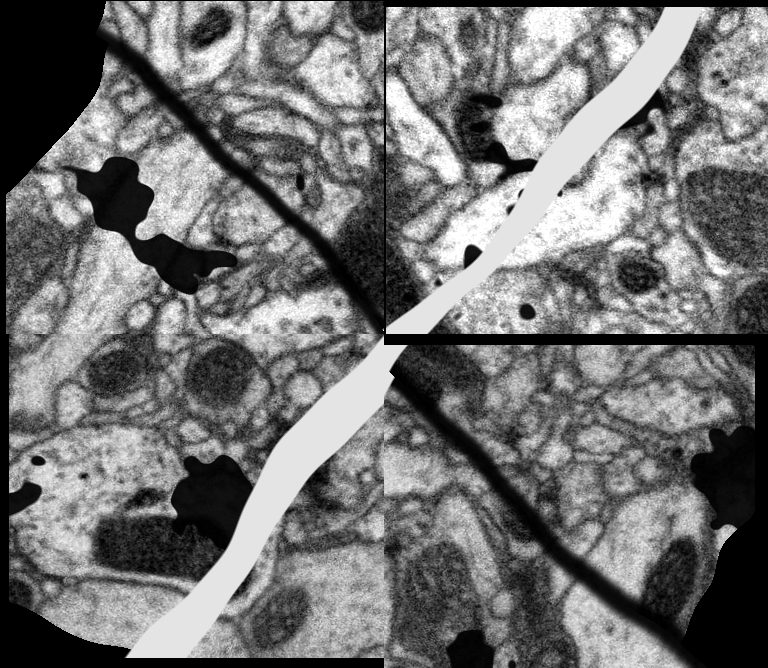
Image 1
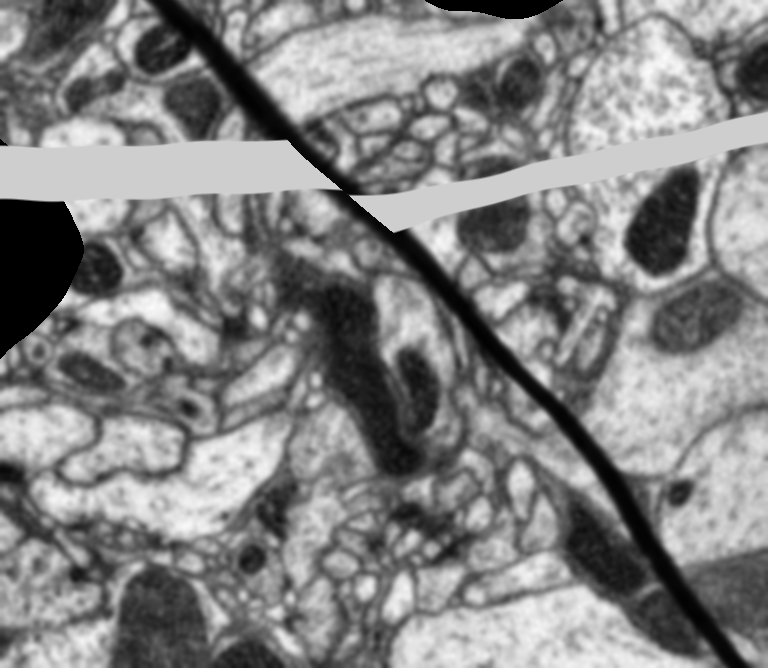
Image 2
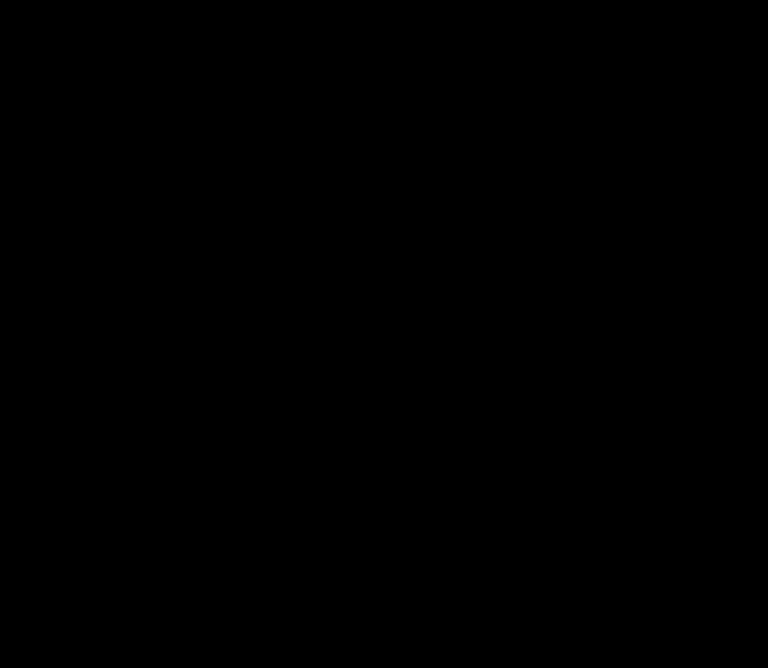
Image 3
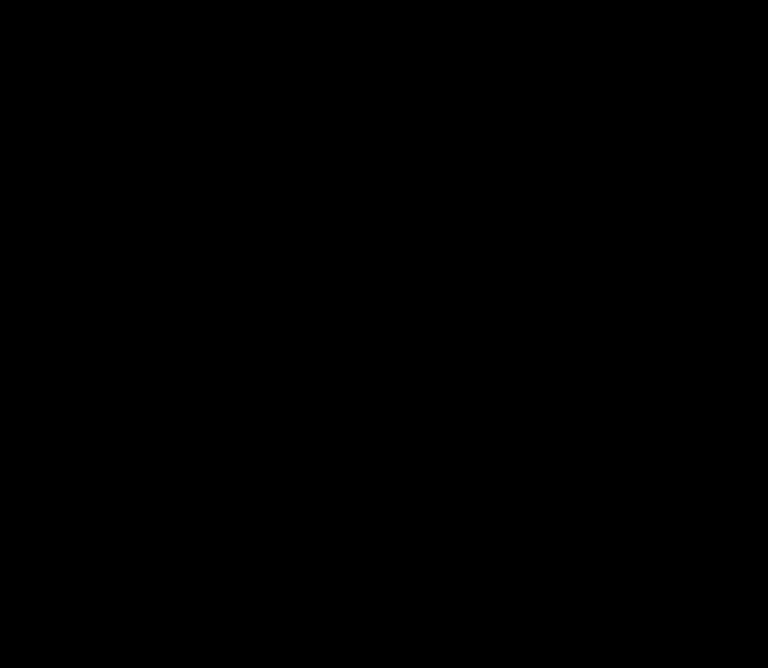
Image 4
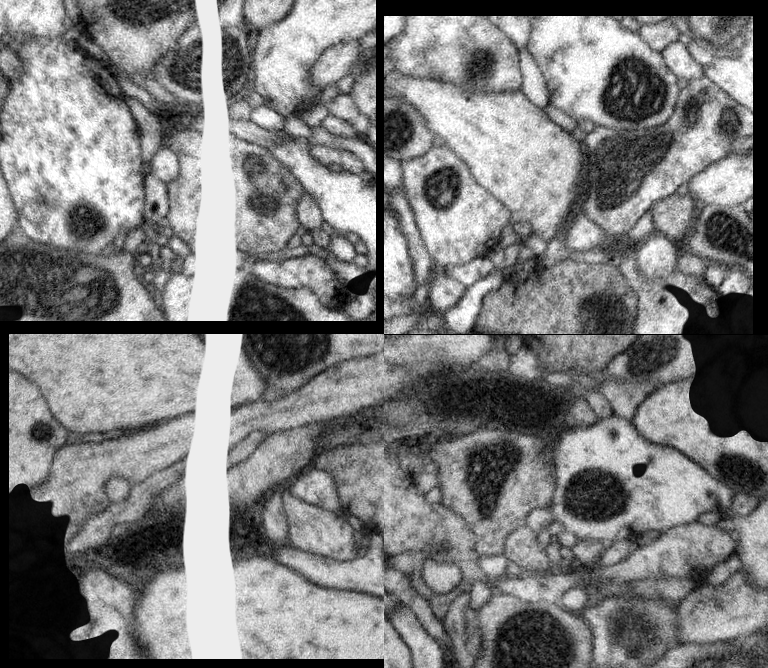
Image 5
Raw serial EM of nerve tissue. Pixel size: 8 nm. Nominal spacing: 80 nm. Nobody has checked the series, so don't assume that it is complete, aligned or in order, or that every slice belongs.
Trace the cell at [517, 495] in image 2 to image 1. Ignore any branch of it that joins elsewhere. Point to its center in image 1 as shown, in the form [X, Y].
[390, 470]

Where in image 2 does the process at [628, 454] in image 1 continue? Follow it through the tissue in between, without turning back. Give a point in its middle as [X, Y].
[495, 548]

